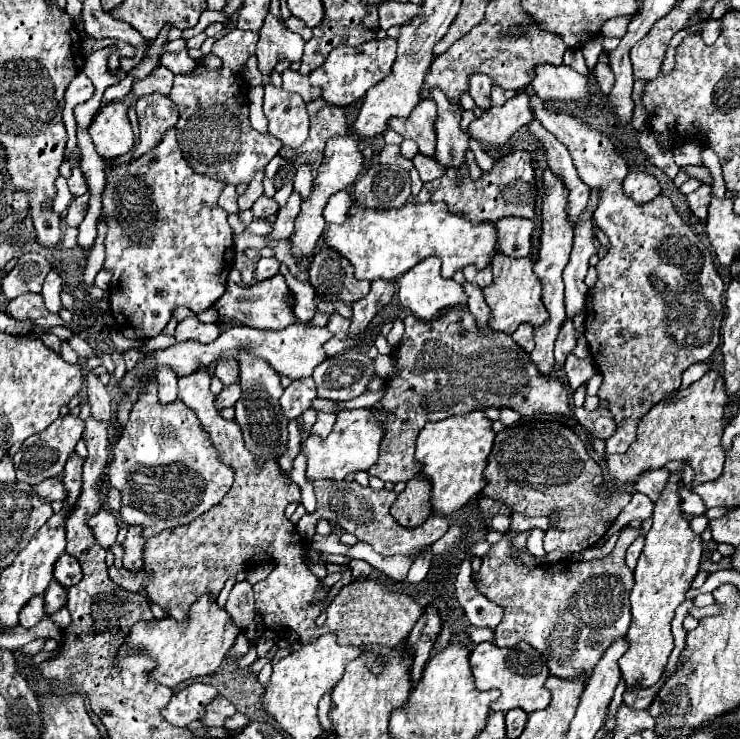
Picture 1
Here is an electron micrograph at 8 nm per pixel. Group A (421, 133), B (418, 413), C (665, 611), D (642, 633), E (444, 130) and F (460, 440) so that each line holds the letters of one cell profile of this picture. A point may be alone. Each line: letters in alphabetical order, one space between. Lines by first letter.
A
B
C D
E
F

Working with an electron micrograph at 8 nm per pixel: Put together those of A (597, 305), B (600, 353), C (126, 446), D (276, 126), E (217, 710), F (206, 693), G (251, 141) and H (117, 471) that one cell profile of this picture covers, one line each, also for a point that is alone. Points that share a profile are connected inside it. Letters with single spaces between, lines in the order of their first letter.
A B
C H
D
E
F
G

